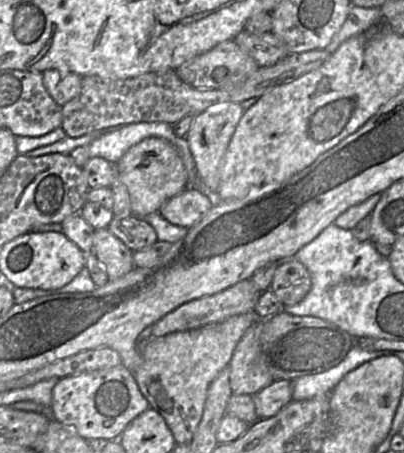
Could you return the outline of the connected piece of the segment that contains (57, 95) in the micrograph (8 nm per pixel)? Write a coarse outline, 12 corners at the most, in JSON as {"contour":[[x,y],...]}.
{"contour":[[50,69],[42,75],[60,107],[81,91],[82,77]]}

